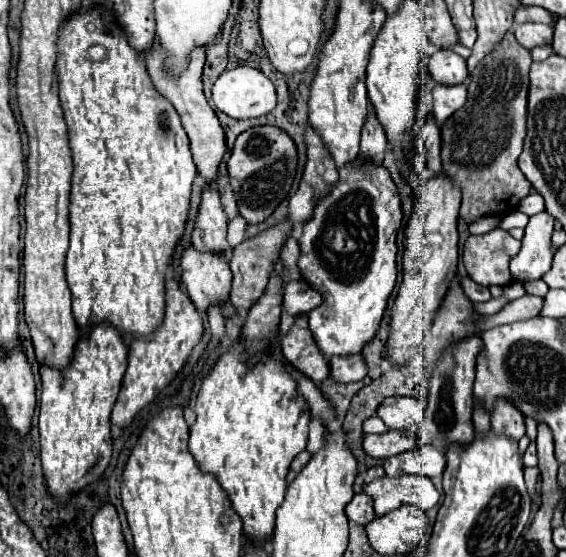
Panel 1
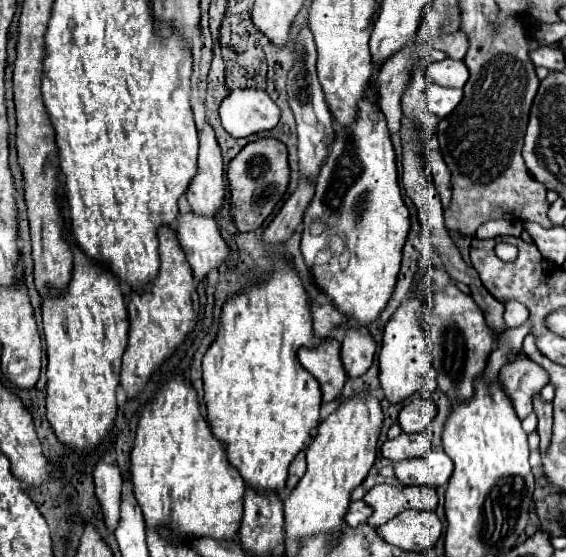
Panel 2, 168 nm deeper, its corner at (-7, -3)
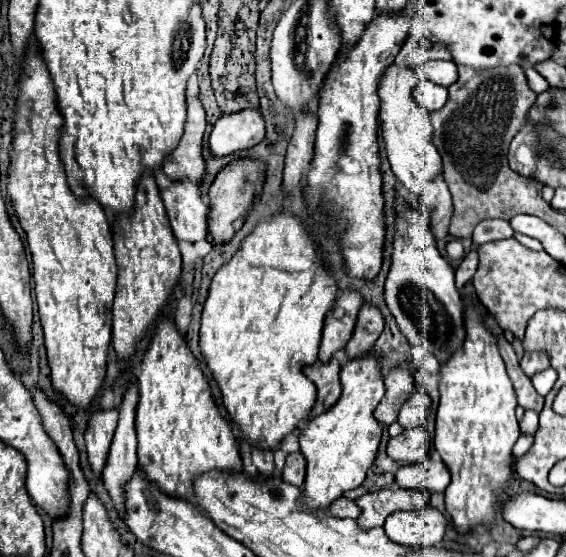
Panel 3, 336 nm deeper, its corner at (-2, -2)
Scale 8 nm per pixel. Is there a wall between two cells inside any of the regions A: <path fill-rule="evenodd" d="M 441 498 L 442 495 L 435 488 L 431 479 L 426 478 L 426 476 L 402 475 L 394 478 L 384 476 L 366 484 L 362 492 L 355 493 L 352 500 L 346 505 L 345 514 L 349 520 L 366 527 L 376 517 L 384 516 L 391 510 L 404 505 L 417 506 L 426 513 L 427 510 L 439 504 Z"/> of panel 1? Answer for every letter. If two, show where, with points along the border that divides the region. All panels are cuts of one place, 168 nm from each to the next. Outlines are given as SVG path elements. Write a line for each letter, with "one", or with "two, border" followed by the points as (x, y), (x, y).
A: two, border (363, 490), (371, 498), (376, 516)

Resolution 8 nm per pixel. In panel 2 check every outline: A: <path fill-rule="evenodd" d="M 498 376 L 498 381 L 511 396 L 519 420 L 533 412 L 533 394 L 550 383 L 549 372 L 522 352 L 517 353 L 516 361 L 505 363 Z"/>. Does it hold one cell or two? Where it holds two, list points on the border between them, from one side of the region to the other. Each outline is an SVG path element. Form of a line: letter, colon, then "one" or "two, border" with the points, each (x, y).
A: one

